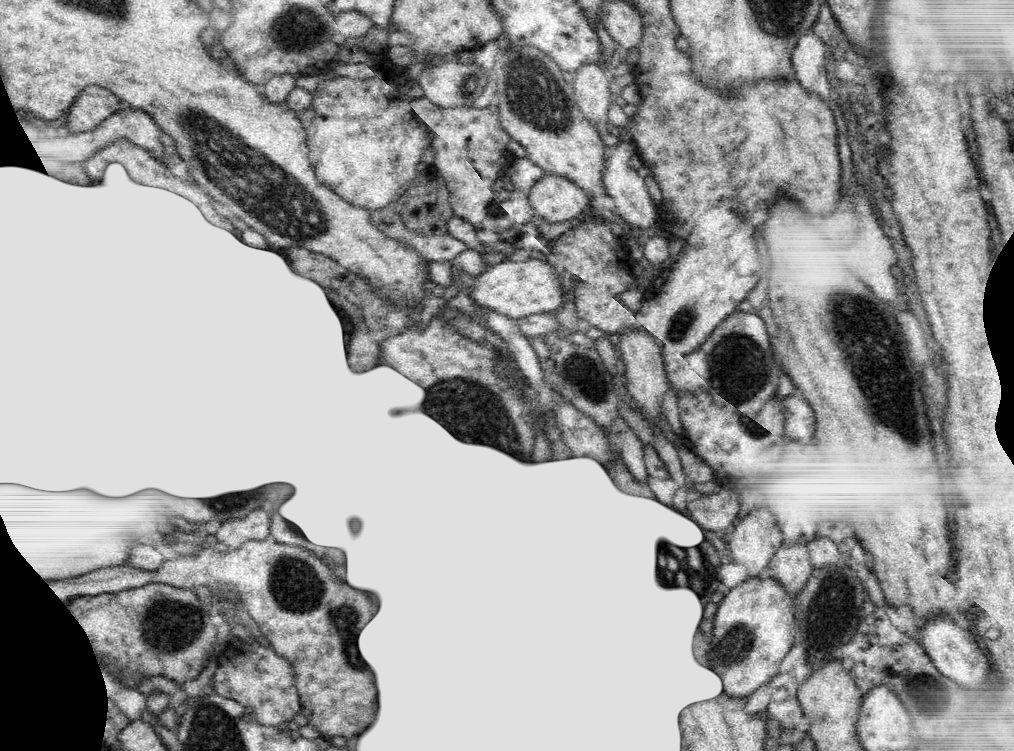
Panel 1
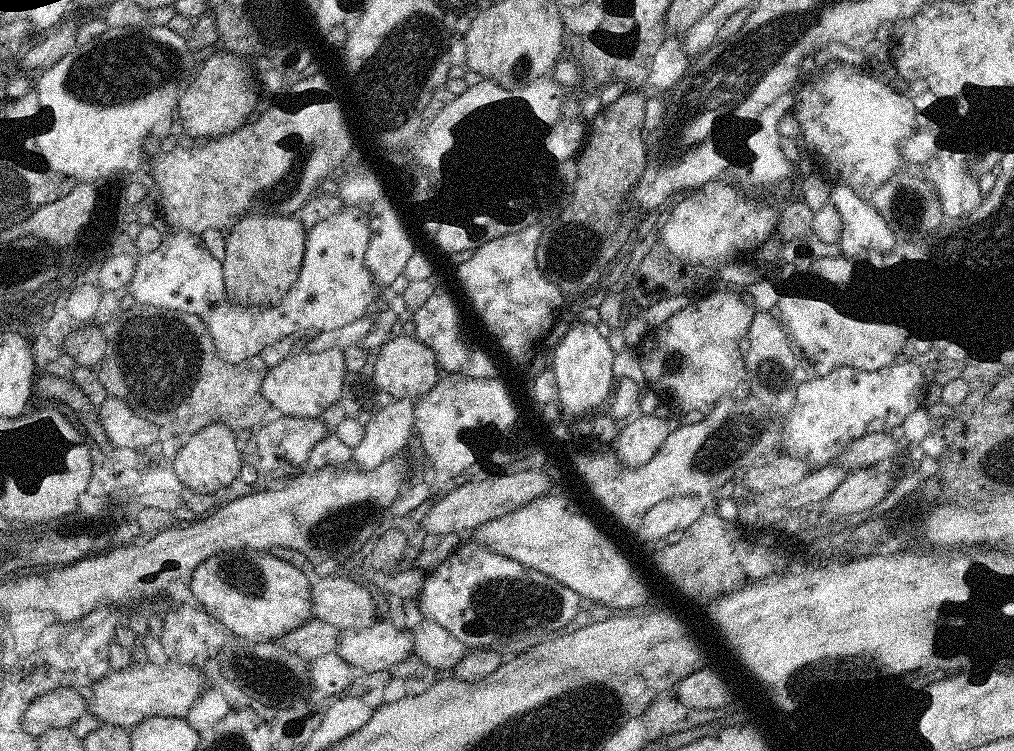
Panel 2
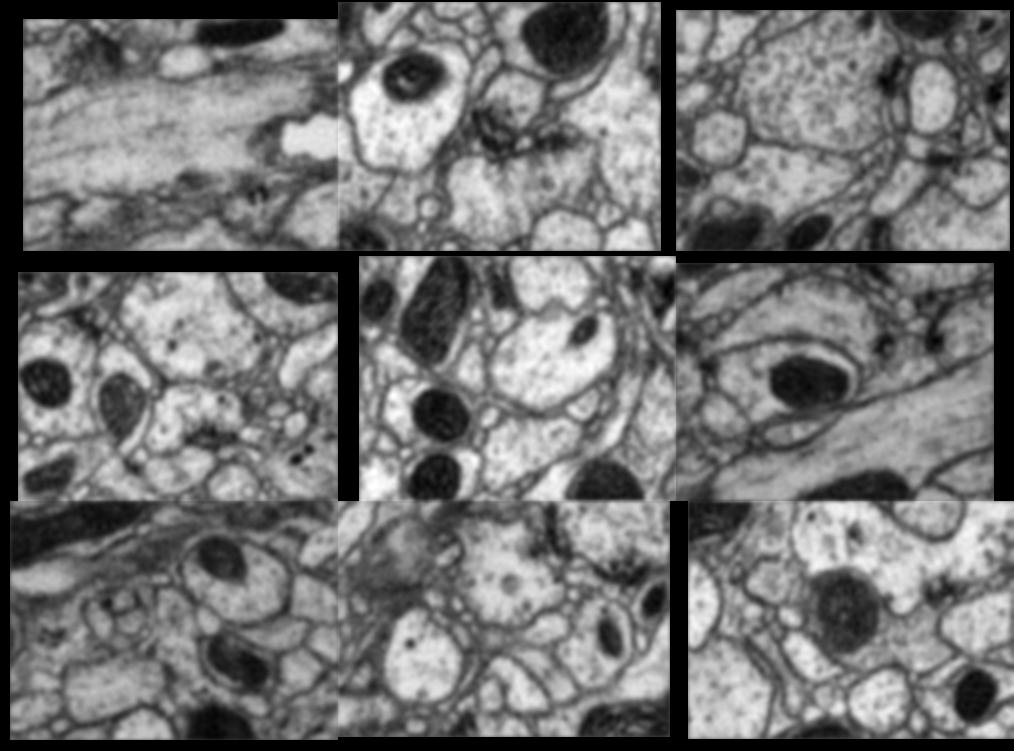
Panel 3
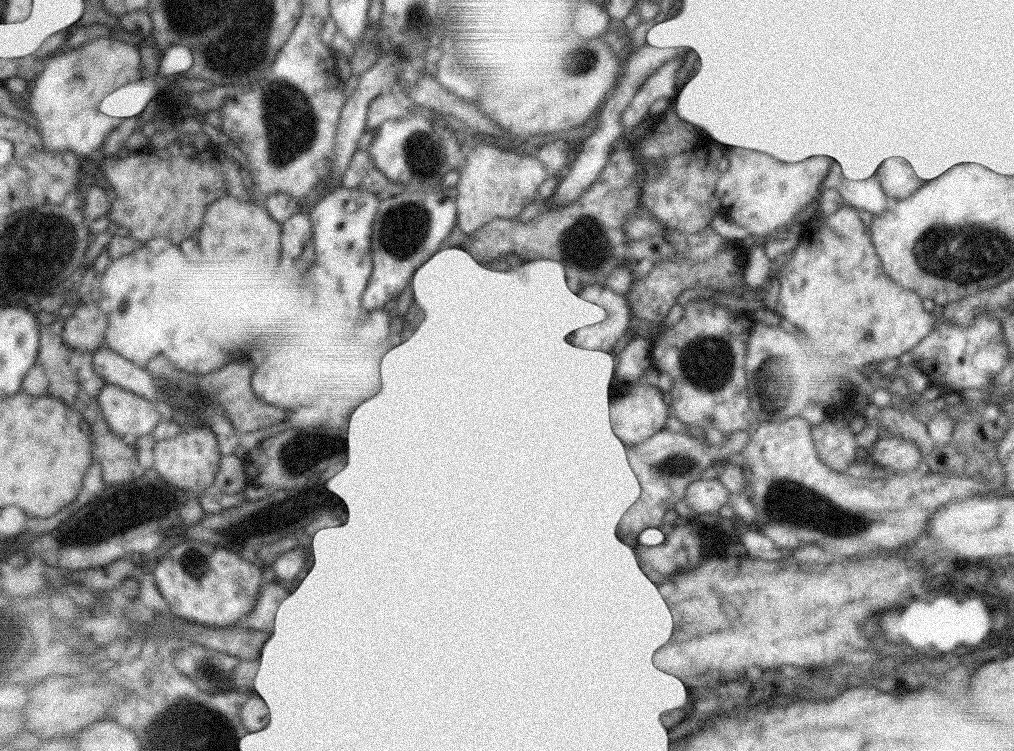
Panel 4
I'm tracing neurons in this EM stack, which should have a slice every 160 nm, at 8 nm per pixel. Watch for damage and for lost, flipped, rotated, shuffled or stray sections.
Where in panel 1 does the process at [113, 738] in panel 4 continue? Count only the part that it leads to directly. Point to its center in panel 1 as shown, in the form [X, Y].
[884, 726]

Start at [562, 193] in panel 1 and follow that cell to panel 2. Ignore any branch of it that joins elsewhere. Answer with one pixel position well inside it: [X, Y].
[639, 445]

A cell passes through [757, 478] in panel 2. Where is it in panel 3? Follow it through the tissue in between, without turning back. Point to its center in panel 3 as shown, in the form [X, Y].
[170, 475]

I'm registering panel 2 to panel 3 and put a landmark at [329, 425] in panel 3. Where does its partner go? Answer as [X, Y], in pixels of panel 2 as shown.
[980, 409]

